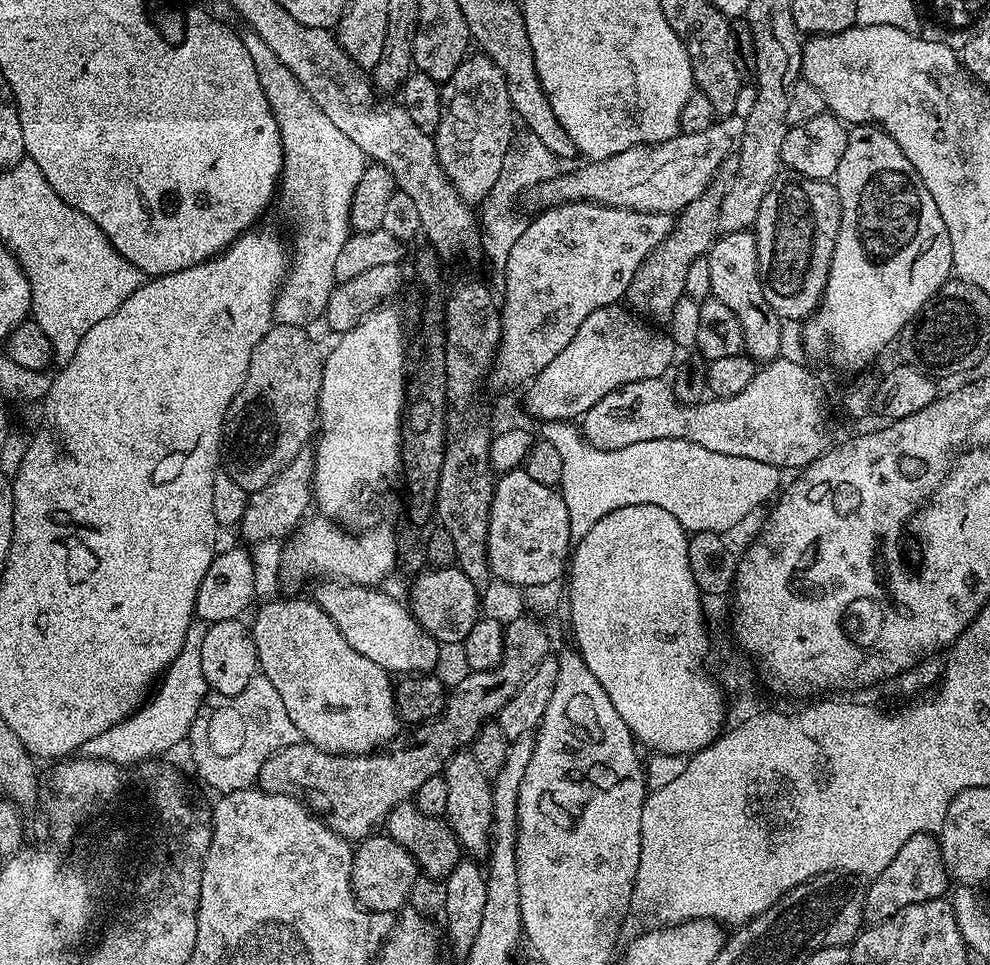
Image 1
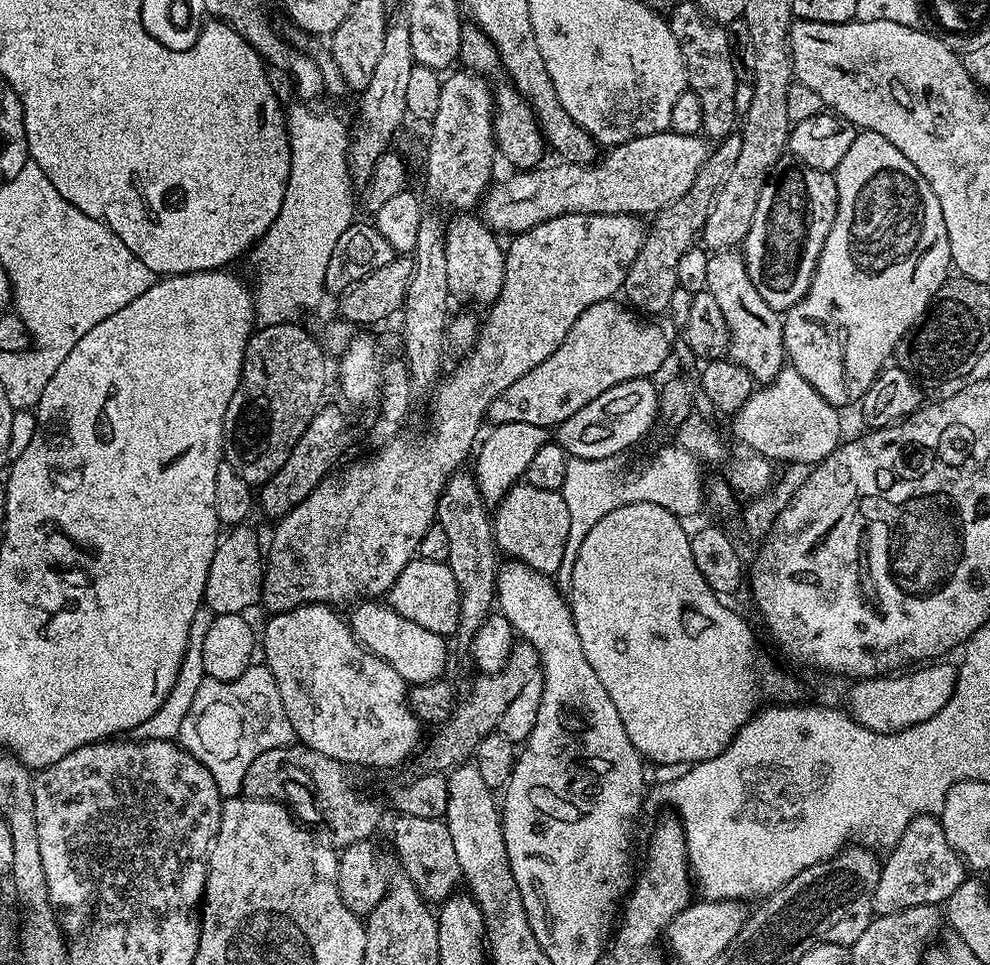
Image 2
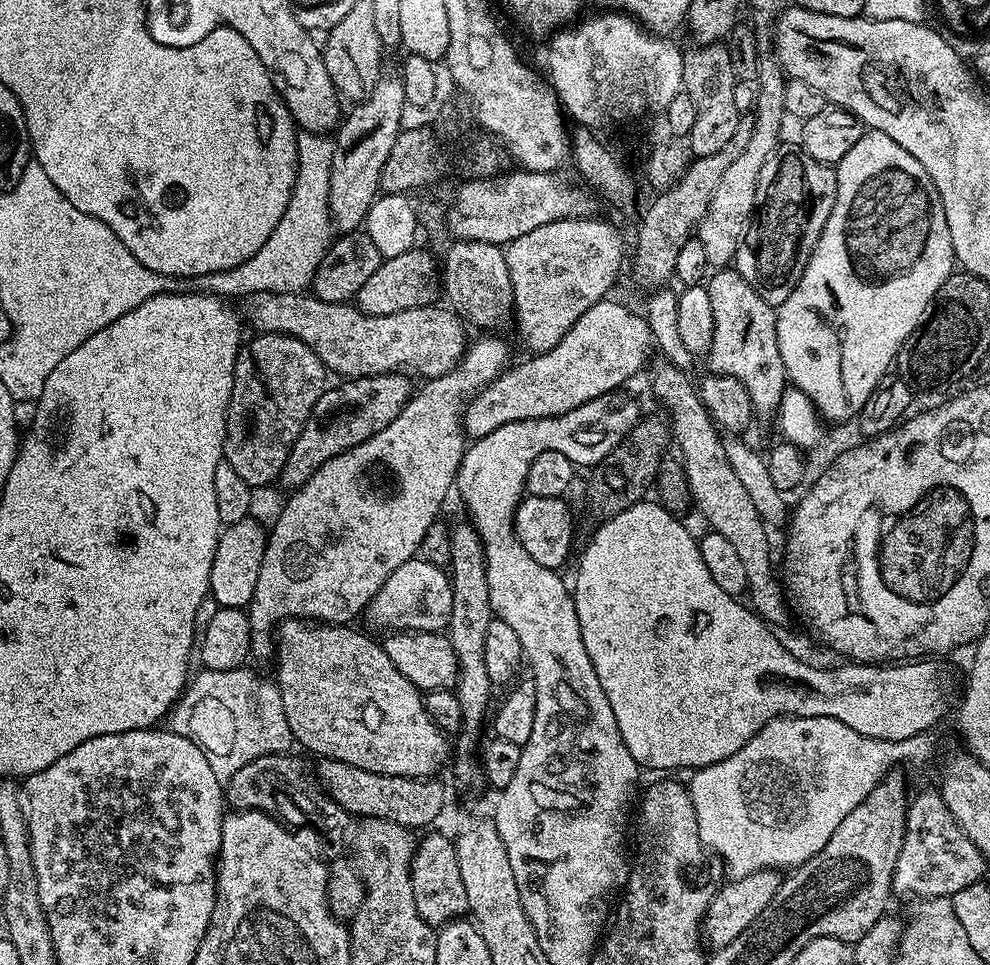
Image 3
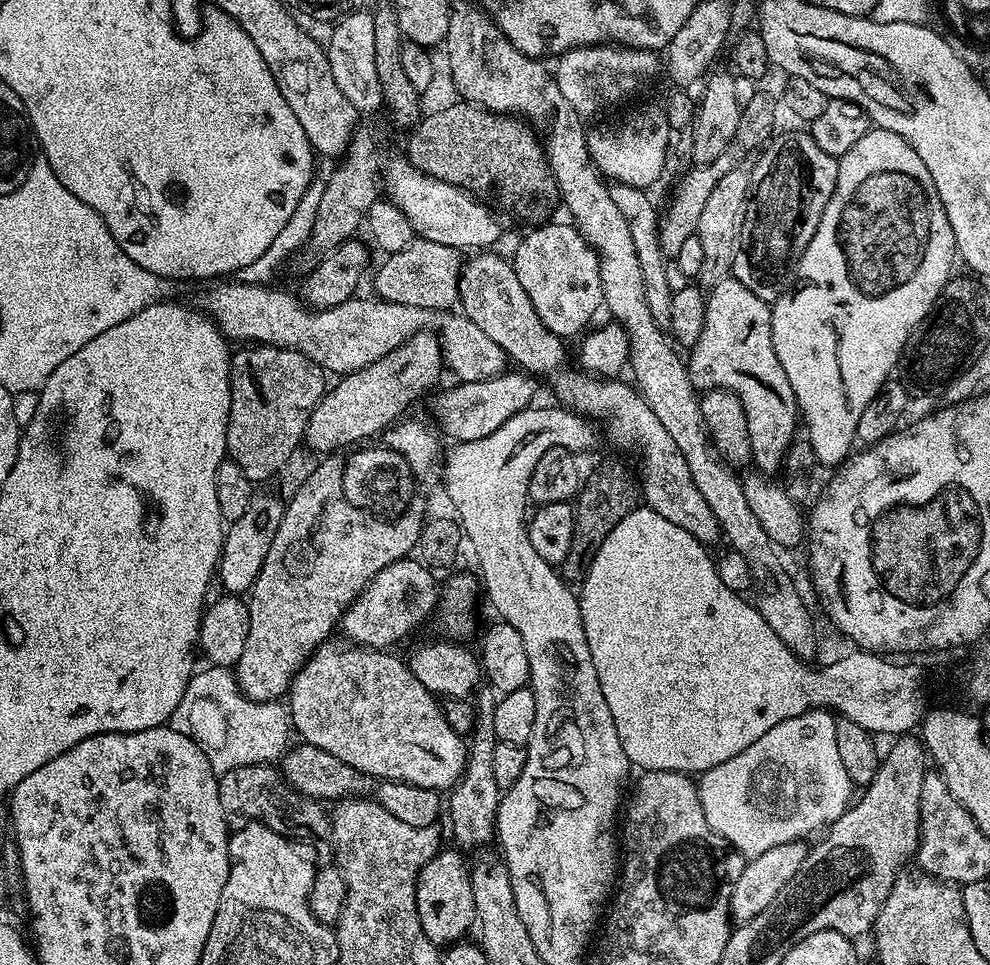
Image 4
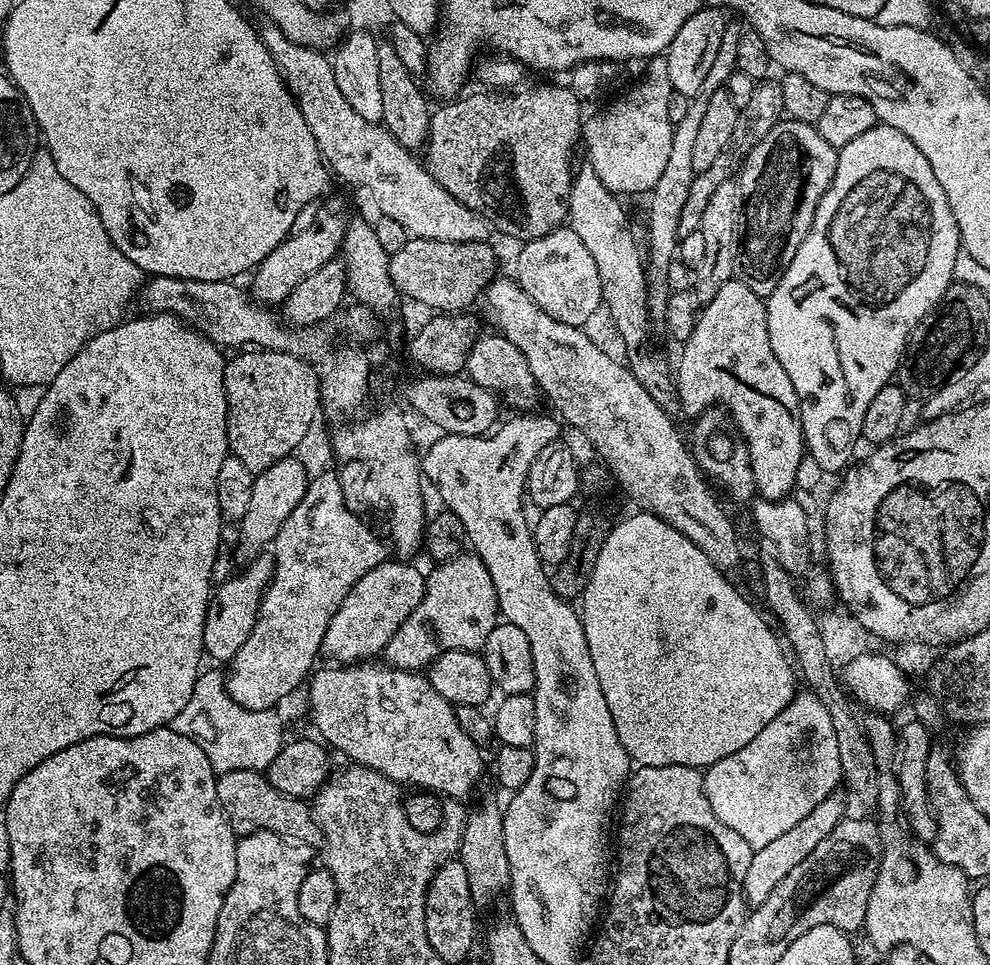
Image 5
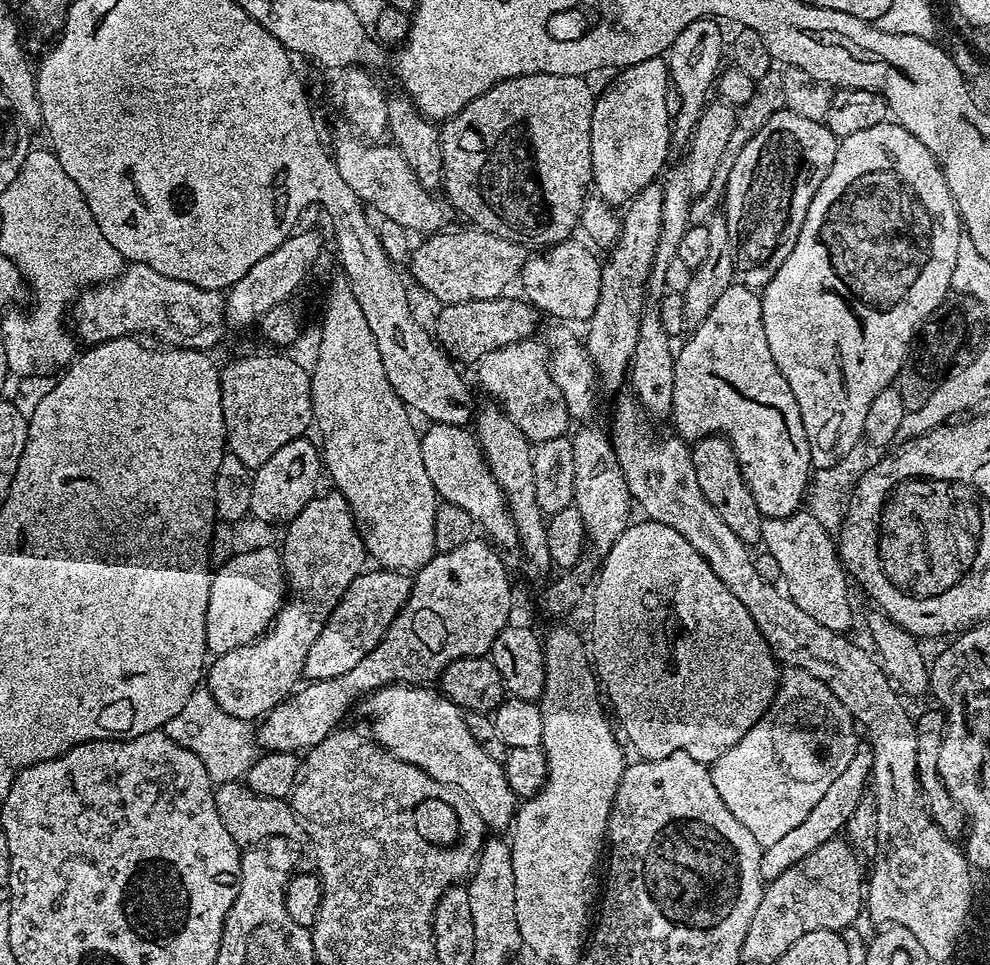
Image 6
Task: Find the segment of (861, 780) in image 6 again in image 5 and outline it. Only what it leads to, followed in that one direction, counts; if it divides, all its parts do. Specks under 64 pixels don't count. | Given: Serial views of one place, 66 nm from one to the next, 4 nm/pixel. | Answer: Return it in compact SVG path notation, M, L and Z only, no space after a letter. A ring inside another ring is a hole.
M833 794L822 802L818 802L818 806L806 818L802 818L802 822L798 822L798 826L786 830L786 834L780 835L779 838L774 838L774 842L755 849L750 860L750 870L746 872L745 901L752 906L766 902L766 898L770 898L770 894L774 891L774 886L778 886L778 882L782 882L782 878L786 878L786 874L790 874L790 870L794 870L794 866L798 866L798 862L802 862L802 858L809 856L814 850L814 846L818 846L818 842L822 842L822 838L830 835L834 826L838 826L845 819L844 800L840 794Z

